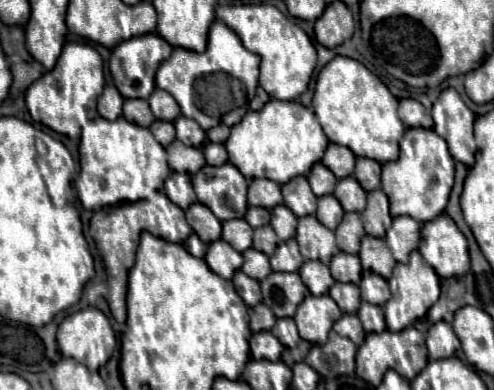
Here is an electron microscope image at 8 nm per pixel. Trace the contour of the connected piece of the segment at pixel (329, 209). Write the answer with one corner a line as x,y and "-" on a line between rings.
330,194
326,198
318,198
318,210
316,210
316,218
324,224
330,226
330,230
334,230
338,226
338,222
342,220
344,210
340,206
340,202

